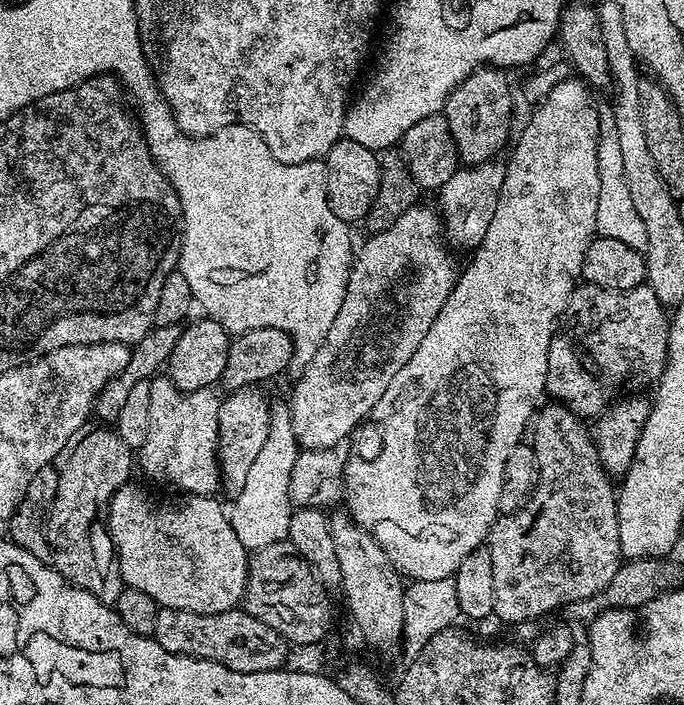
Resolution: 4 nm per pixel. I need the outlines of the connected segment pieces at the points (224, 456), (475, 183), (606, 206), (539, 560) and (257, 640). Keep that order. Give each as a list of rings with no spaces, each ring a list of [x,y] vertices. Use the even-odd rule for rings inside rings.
[[[255,387],[240,388],[229,393],[220,403],[218,412],[219,446],[217,459],[220,462],[223,491],[235,498],[246,486],[246,477],[255,458],[262,452],[263,443],[269,437],[271,405]]]
[[[500,158],[471,166],[460,166],[450,180],[439,188],[438,211],[447,243],[453,249],[475,250],[479,248],[482,238],[486,238],[486,230],[490,230],[490,221],[494,219],[494,209],[498,206],[505,167],[505,161]]]
[[[597,99],[594,104],[600,125],[598,126],[598,222],[597,233],[617,242],[626,242],[626,246],[643,249],[646,246],[646,225],[638,215],[638,209],[630,198],[626,183],[626,169],[622,167],[622,149],[618,142],[618,126],[614,126],[614,110],[606,99]]]
[[[546,404],[535,413],[534,427],[530,432],[530,445],[537,462],[535,488],[516,512],[497,517],[486,541],[494,563],[493,615],[510,620],[512,624],[539,619],[542,614],[558,607],[564,608],[574,601],[588,599],[602,592],[623,561],[616,509],[618,492],[613,477],[602,466],[593,433],[589,425],[587,428],[584,425],[587,423],[575,416],[565,404]]]
[[[160,608],[152,636],[167,652],[218,662],[239,672],[274,672],[283,669],[290,651],[288,641],[278,634],[278,630],[274,630],[274,626],[266,626],[266,622],[243,610],[198,614],[190,610]]]

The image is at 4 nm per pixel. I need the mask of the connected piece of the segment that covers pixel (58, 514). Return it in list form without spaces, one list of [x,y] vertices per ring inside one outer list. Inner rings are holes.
[[[96,427],[100,428],[94,429],[93,432],[85,431],[75,441],[76,449],[67,453],[68,461],[59,465],[57,496],[48,512],[48,541],[52,547],[52,564],[56,571],[71,584],[77,584],[82,590],[94,594],[94,598],[98,598],[103,604],[112,606],[126,585],[120,573],[120,564],[116,560],[112,535],[108,533],[108,503],[123,484],[129,483],[131,476],[128,475],[131,474],[132,468],[134,472],[134,452],[111,427]]]

